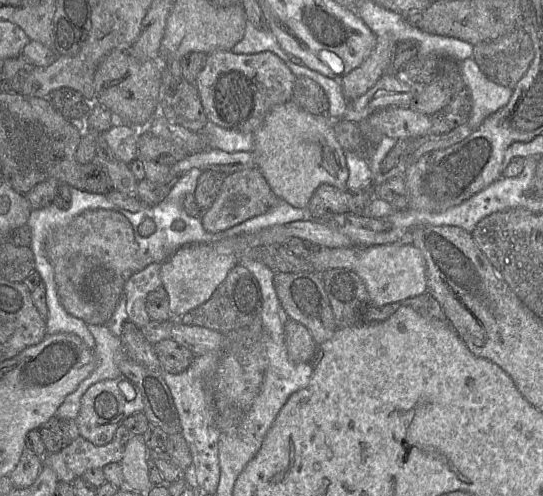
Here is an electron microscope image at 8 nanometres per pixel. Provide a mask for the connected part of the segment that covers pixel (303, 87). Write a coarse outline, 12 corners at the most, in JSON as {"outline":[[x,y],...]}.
{"outline":[[299,76],[294,102],[314,115],[328,115],[329,101],[314,80]]}

